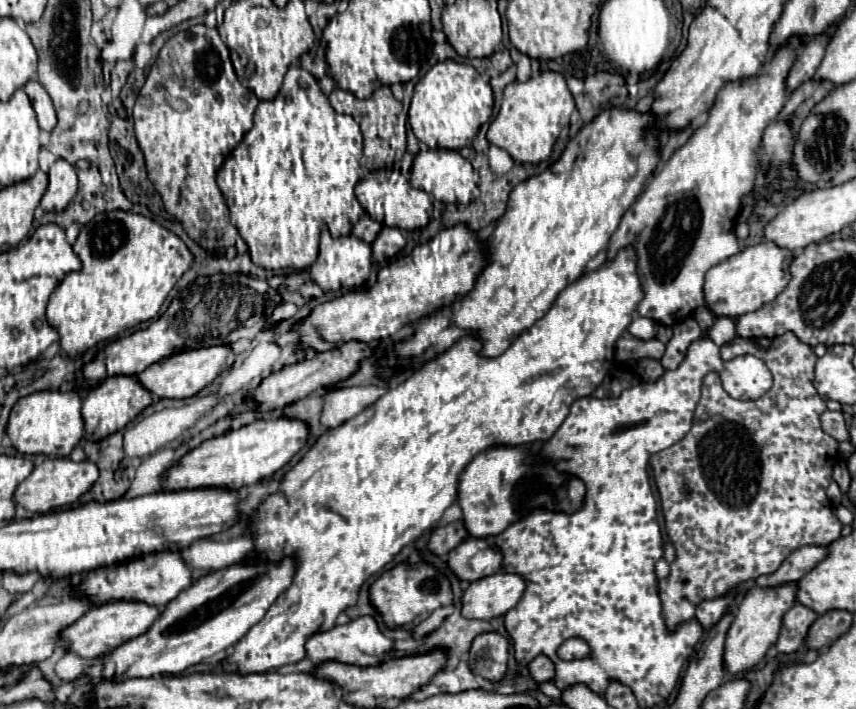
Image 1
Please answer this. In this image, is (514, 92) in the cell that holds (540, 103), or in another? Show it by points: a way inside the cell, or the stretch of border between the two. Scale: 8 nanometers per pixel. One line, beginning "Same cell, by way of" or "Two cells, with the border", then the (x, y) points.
Same cell, by way of (532, 89)

